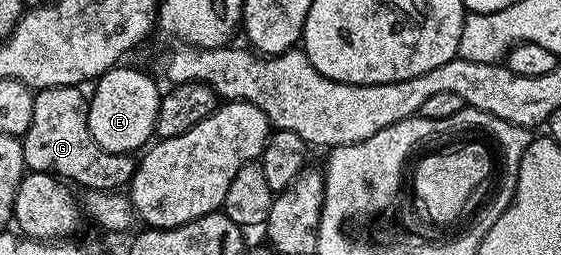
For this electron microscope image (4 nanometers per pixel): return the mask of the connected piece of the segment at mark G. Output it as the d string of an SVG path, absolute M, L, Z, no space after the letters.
M57 86L40 88L35 92L33 118L27 132L21 137L24 165L30 171L57 176L72 185L80 184L79 188L83 190L114 192L126 189L135 173L136 157L104 152L97 142L93 142L87 121L88 97L83 91L79 86Z

